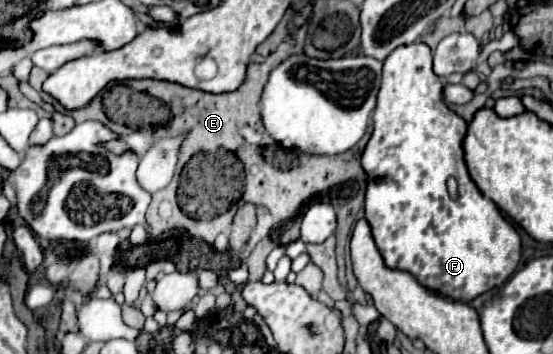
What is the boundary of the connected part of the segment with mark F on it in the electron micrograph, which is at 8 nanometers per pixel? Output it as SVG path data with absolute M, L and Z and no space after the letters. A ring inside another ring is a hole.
M412 42L412 44L406 44L406 46L398 46L386 60L384 60L384 72L382 72L382 86L380 86L380 92L378 92L378 104L374 108L374 132L372 132L372 138L362 154L362 168L366 170L368 174L368 188L366 188L366 220L370 222L372 226L372 236L376 240L376 246L378 250L382 252L384 260L386 260L386 266L388 268L394 268L394 270L404 270L404 272L410 272L414 278L418 278L420 284L428 286L430 290L436 290L448 298L454 298L454 300L460 300L460 302L472 302L474 298L478 298L480 294L492 290L492 288L500 288L516 270L516 266L519 265L522 254L522 243L518 232L514 230L514 226L510 222L506 222L498 210L498 206L494 202L490 202L480 190L478 186L474 184L474 180L470 178L468 174L468 168L466 168L466 160L464 160L464 146L462 146L462 140L468 132L468 124L456 116L452 110L448 110L448 106L444 104L442 100L442 80L432 72L432 50L428 44L424 42ZM454 176L458 180L458 192L460 196L458 198L450 198L448 194L448 188L446 188L446 180Z

